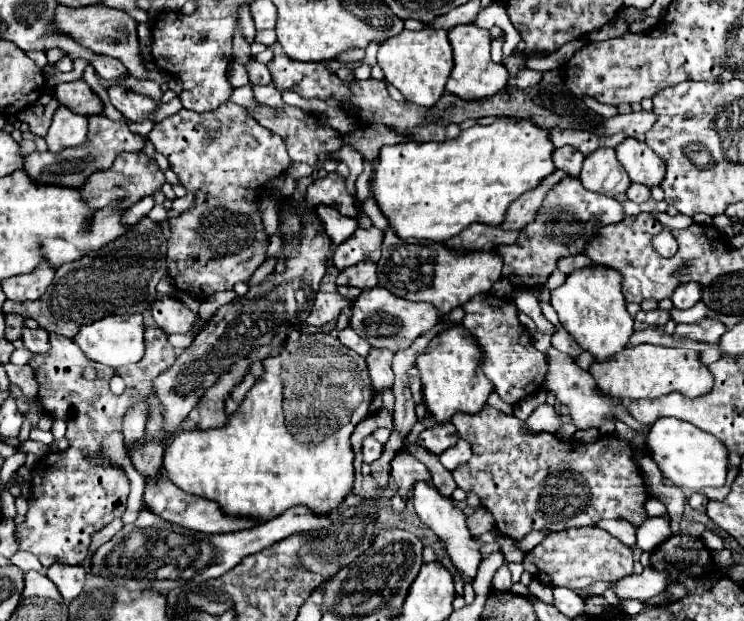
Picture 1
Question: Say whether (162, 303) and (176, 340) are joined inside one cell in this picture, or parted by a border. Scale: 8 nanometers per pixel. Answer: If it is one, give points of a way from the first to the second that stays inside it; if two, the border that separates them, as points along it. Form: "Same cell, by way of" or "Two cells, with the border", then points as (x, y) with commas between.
Two cells, with the border (167, 335), (186, 334), (186, 332), (190, 332), (190, 330), (193, 330), (195, 327), (199, 328)

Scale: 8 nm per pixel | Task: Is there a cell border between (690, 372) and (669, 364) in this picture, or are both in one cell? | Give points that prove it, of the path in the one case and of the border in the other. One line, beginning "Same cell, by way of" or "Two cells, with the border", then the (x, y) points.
Same cell, by way of (680, 368)

